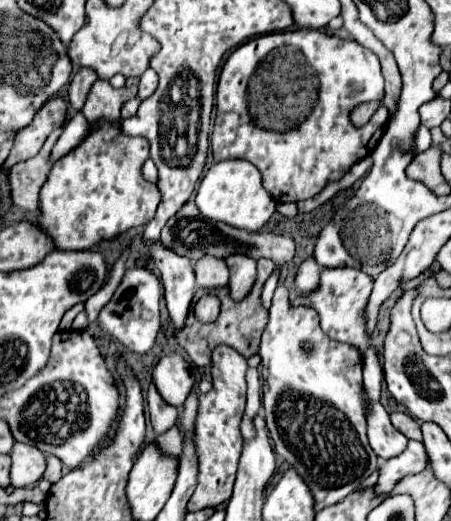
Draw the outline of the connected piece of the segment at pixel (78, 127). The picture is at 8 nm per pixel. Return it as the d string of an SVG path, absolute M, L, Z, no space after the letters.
M75 113L75 115L65 123L63 133L61 133L61 137L57 139L57 143L55 143L53 151L51 151L51 159L49 159L49 161L51 161L51 163L57 161L57 159L61 157L61 153L65 155L65 153L69 153L73 147L77 147L77 143L83 141L83 137L87 135L87 131L89 131L87 119L85 119L81 113Z

